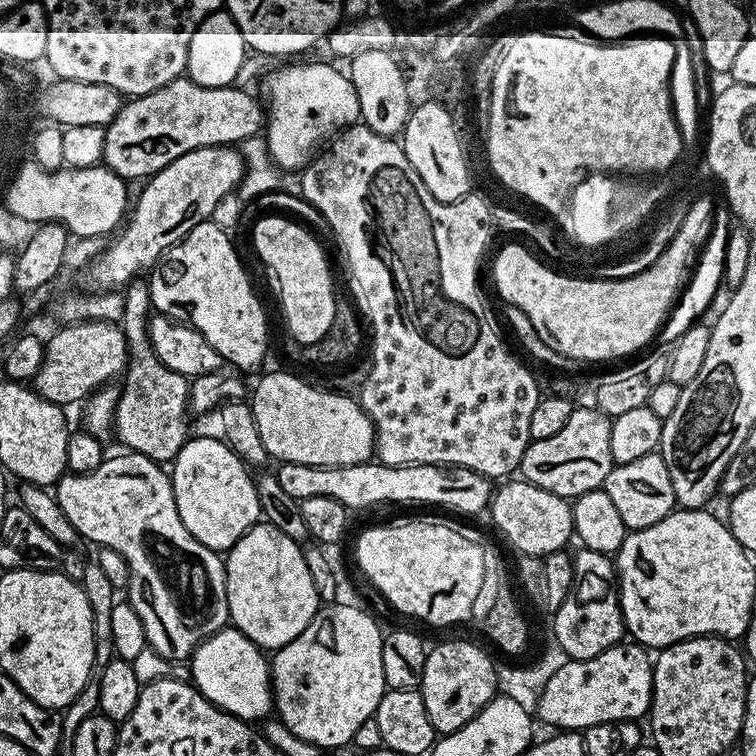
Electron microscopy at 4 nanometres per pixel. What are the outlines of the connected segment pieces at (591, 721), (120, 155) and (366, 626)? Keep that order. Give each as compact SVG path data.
M621 642L589 660L569 660L546 686L535 711L556 730L583 730L606 722L639 721L652 707L653 657L635 642Z
M181 78L154 90L145 96L129 99L121 107L120 112L104 128L104 146L102 149L103 167L118 174L125 182L143 181L161 172L174 158L182 158L190 150L199 148L222 148L225 146L240 146L243 140L251 136L261 135L266 124L266 112L261 101L256 100L248 92L243 92L239 86L224 88L207 88L196 85L187 78Z
M323 605L316 617L286 646L275 649L270 656L272 699L275 715L298 738L314 742L322 750L352 744L354 734L362 722L373 719L378 702L384 696L386 685L382 674L382 646L385 633L380 632L376 620L360 606Z

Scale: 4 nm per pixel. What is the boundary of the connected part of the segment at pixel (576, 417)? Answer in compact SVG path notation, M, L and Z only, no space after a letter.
M592 406L577 407L570 414L566 426L562 426L554 438L533 440L528 445L518 469L519 475L534 486L542 486L542 490L550 490L550 494L565 498L603 489L604 479L614 466L610 454L611 429L611 419L603 412Z

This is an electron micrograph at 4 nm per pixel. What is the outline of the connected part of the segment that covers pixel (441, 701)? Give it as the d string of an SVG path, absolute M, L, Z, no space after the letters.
M448 640L429 651L418 689L433 730L447 734L466 726L497 695L496 664L468 640Z

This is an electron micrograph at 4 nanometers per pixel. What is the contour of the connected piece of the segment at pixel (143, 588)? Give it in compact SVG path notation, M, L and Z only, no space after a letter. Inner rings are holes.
M125 451L124 456L109 455L98 470L84 476L65 474L55 485L54 495L58 506L70 518L70 526L85 541L100 548L109 548L122 556L128 567L126 602L142 618L142 630L146 632L148 647L162 658L184 662L195 652L196 647L215 632L229 627L228 599L226 598L225 561L221 553L210 550L182 526L178 518L178 506L174 502L172 477L164 472L157 461L137 452Z

